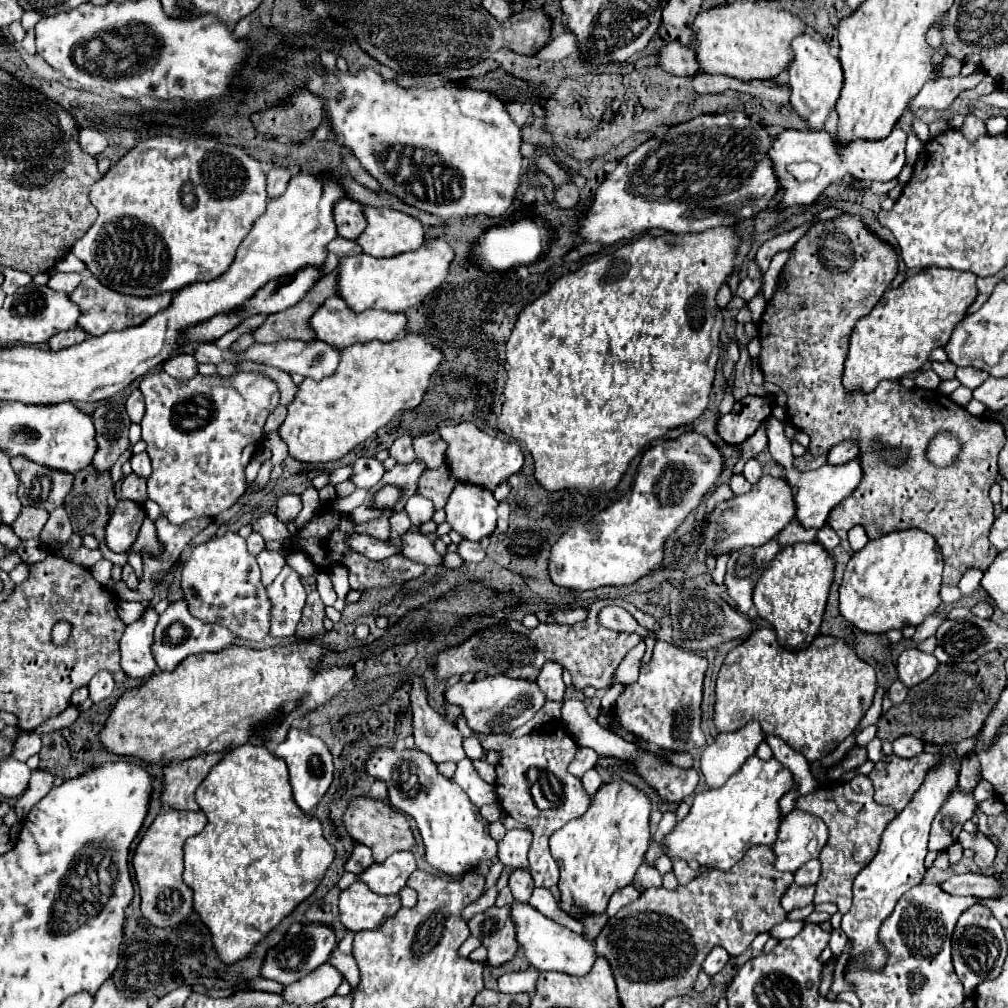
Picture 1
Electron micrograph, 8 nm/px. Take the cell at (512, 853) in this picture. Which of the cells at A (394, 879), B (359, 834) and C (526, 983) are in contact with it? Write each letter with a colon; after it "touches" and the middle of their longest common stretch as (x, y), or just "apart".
A: apart
B: apart
C: apart

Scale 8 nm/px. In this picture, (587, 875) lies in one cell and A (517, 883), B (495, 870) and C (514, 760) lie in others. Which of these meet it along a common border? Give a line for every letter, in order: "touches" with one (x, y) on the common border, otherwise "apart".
A: apart
B: apart
C: touches (556, 830)

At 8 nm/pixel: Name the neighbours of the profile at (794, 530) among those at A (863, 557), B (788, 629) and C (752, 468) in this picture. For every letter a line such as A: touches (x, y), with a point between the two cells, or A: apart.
A: apart
B: touches (798, 541)
C: apart

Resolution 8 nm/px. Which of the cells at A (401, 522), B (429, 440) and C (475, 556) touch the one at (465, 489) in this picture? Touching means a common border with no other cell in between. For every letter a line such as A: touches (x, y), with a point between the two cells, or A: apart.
A: apart
B: apart
C: touches (472, 540)

